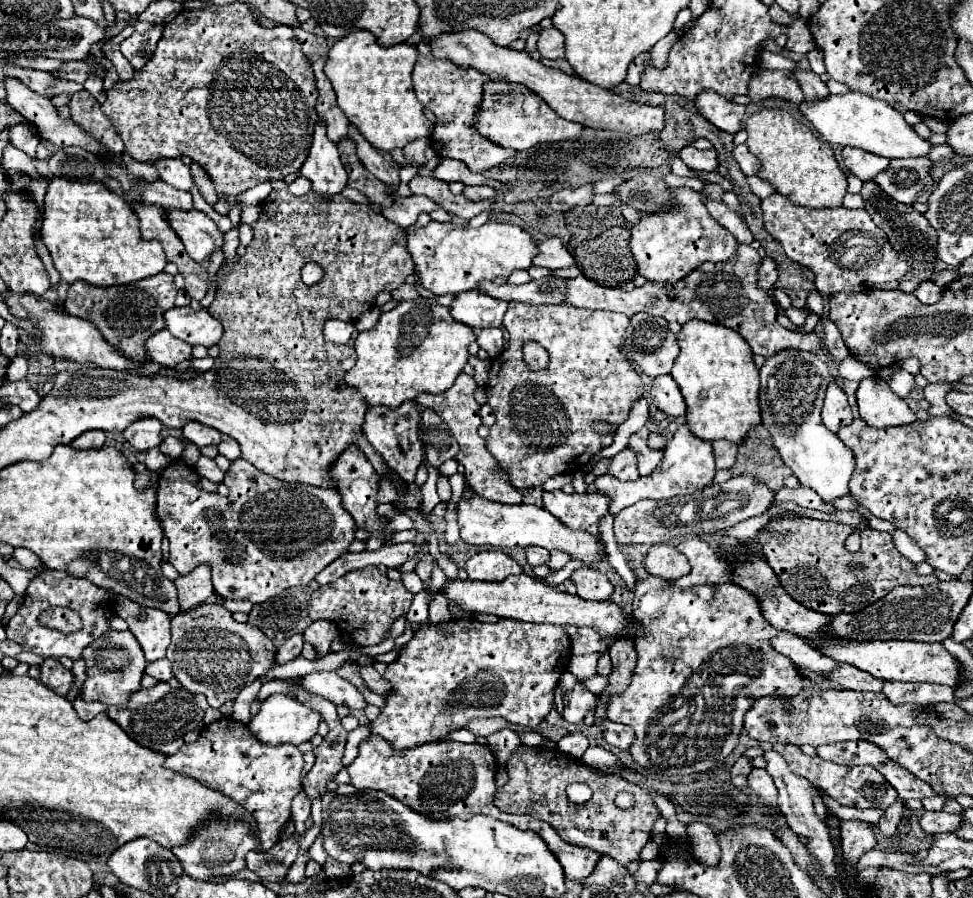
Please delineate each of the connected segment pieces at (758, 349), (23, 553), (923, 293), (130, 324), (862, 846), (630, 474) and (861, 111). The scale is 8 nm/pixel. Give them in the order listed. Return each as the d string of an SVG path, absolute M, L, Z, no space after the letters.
M738 243L736 257L726 261L713 263L706 261L688 273L684 279L676 281L672 285L674 297L670 297L670 287L666 283L646 283L642 287L636 287L634 291L626 293L620 287L604 287L598 285L584 275L576 279L568 279L568 291L566 291L566 303L582 309L606 309L606 311L618 311L626 317L636 315L638 311L664 317L668 323L676 321L680 325L688 323L690 319L700 319L708 323L720 323L734 331L738 331L754 351L754 355L772 357L778 351L784 349L802 349L810 353L818 353L822 349L822 339L816 335L816 331L810 333L794 333L784 329L778 323L778 305L772 299L772 295L766 289L758 287L758 269L760 269L760 255L750 245Z
M16 547L14 553L12 553L12 557L14 557L14 559L16 559L24 569L40 567L40 559L38 559L32 551L28 551L28 549L20 549L20 547Z
M928 279L928 281L922 281L922 283L916 287L914 295L916 295L922 303L932 305L932 303L936 303L936 301L940 299L940 295L942 295L942 287L938 287L936 283L932 283L932 281Z
M156 273L152 277L134 281L130 285L116 285L116 287L94 287L84 281L76 281L68 289L68 299L64 303L66 311L74 317L82 317L92 321L102 337L106 341L114 343L114 347L120 347L120 351L136 361L148 361L150 357L146 355L142 343L148 339L154 331L160 331L164 327L164 311L174 307L176 299L176 285L172 281L172 275L168 273Z
M858 819L842 821L840 837L842 837L844 859L852 863L856 863L864 851L876 847L874 825L868 821L858 821Z
M626 447L618 455L614 455L608 473L614 475L616 479L622 479L622 481L638 479L640 475L638 473L638 455L636 455L636 451Z
M852 91L846 95L828 95L826 99L818 99L814 103L804 101L800 103L800 111L814 125L814 129L834 145L858 147L886 159L924 157L932 149L932 143L928 139L922 139L914 127L904 121L904 115L900 111L894 111L888 103L856 95Z

